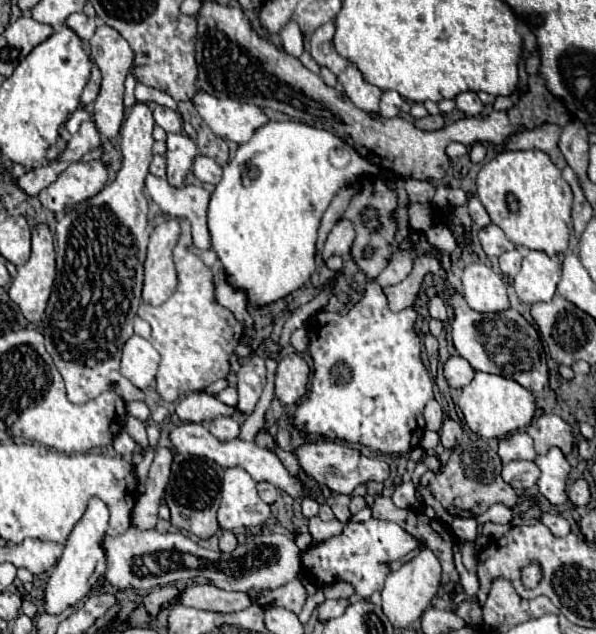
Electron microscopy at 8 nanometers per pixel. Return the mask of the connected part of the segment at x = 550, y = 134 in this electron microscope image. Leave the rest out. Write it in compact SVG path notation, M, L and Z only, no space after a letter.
M541 125L541 127L535 127L535 129L527 129L527 131L521 131L521 133L515 133L511 137L511 141L515 143L517 149L539 149L539 151L545 151L551 161L563 169L567 165L565 157L561 155L559 147L557 147L557 141L561 137L561 127L559 125Z

